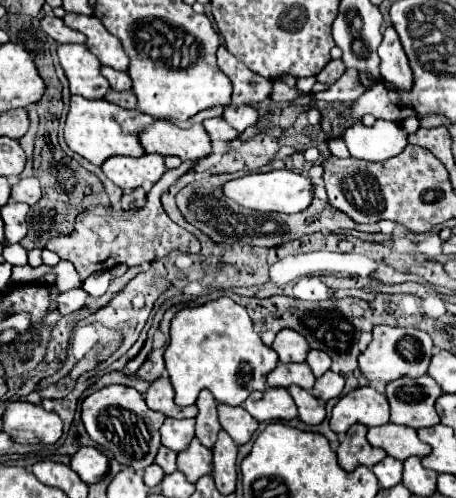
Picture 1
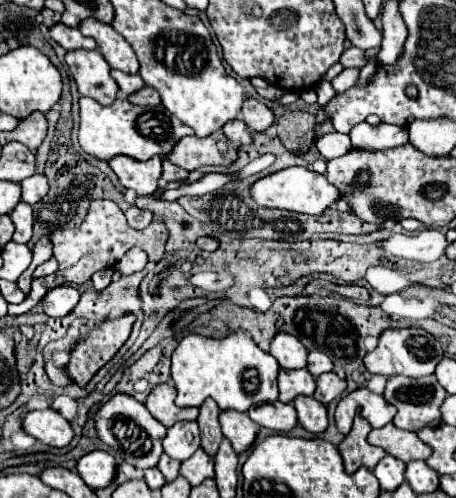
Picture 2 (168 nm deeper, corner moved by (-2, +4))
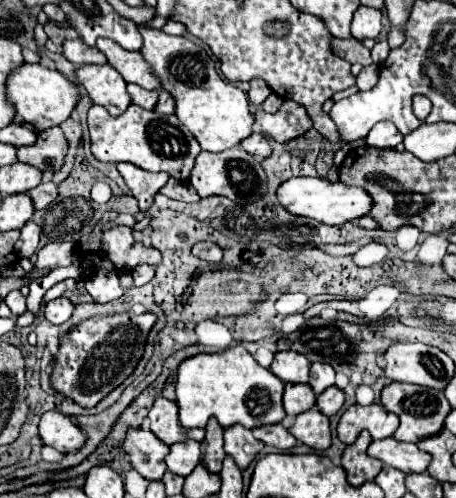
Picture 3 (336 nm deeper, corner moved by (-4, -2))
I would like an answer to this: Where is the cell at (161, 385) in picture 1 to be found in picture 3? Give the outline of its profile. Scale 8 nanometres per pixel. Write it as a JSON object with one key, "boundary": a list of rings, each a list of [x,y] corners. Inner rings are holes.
{"boundary":[[[157,398],[155,404],[151,406],[147,418],[149,418],[149,428],[151,432],[161,440],[165,442],[167,446],[175,444],[175,442],[181,442],[181,440],[197,440],[201,442],[205,432],[203,428],[181,428],[179,420],[177,420],[177,404],[167,400],[167,398]]]}

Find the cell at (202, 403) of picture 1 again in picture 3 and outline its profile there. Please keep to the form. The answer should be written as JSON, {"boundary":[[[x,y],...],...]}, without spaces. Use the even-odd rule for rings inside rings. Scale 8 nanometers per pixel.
{"boundary":[[[211,418],[205,428],[205,440],[201,442],[201,464],[209,472],[219,474],[225,456],[227,454],[223,450],[223,428],[215,418]]]}

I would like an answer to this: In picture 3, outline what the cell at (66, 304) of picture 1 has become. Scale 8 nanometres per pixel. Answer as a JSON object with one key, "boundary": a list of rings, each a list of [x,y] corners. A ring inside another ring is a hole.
{"boundary":[[[57,298],[57,300],[51,300],[51,302],[47,302],[45,304],[45,308],[43,308],[43,316],[51,322],[51,324],[63,324],[63,322],[67,322],[69,318],[71,318],[71,314],[73,314],[73,304],[67,300],[67,298]]]}

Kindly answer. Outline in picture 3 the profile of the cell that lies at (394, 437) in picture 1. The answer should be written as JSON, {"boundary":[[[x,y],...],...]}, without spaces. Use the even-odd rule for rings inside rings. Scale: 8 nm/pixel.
{"boundary":[[[395,438],[371,442],[367,454],[405,474],[421,474],[427,470],[429,462],[431,462],[431,456],[425,454],[423,450],[419,450],[417,444],[397,442]]]}

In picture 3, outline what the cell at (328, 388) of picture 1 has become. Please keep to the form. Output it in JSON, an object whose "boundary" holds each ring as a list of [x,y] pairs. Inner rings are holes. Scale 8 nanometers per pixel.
{"boundary":[[[331,386],[317,396],[317,410],[325,416],[333,416],[341,410],[343,402],[345,402],[345,394],[337,386]]]}

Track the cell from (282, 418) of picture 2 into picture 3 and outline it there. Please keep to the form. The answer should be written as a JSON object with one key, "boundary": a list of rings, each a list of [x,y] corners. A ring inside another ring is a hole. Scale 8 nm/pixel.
{"boundary":[[[271,424],[271,426],[255,428],[255,430],[253,430],[253,436],[255,436],[257,440],[261,440],[263,444],[275,446],[275,448],[279,448],[279,450],[283,450],[283,452],[291,450],[291,448],[297,444],[297,440],[295,440],[293,436],[289,436],[289,430],[287,430],[283,424]]]}

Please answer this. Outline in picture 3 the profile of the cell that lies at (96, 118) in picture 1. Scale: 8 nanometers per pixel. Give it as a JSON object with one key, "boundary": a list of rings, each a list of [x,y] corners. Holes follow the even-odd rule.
{"boundary":[[[131,104],[121,116],[111,116],[101,106],[91,106],[89,116],[91,132],[91,152],[101,162],[131,162],[149,172],[167,172],[179,182],[187,182],[195,164],[195,158],[201,152],[193,134],[177,120],[177,116],[161,116],[159,112],[143,110],[141,106]]]}

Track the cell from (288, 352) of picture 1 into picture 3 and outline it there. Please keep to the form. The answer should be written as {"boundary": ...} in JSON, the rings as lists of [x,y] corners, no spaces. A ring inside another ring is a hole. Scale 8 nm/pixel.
{"boundary":[[[289,350],[289,352],[277,352],[269,370],[285,384],[287,382],[305,384],[309,378],[309,366],[311,366],[311,362],[305,356]]]}

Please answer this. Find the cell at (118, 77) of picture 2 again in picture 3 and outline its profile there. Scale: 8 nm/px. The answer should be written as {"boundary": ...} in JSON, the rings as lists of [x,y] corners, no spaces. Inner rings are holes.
{"boundary":[[[129,84],[127,90],[129,90],[129,94],[131,94],[131,100],[133,100],[137,106],[141,106],[141,108],[145,108],[145,110],[153,110],[153,108],[155,108],[157,98],[159,98],[159,92],[157,92],[157,90],[143,90],[141,86],[135,86],[135,84]]]}

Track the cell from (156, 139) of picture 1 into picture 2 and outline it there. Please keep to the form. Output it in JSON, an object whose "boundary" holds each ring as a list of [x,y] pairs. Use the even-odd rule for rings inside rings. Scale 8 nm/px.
{"boundary":[[[223,132],[209,134],[207,138],[187,136],[175,144],[175,150],[167,154],[167,160],[185,168],[195,170],[205,164],[227,166],[237,158],[237,146],[231,144]]]}

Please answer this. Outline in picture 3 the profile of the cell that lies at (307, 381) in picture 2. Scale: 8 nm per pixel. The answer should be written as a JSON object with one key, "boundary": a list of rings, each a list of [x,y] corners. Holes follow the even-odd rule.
{"boundary":[[[285,384],[283,404],[287,416],[297,416],[315,406],[315,392],[309,388],[309,384]]]}

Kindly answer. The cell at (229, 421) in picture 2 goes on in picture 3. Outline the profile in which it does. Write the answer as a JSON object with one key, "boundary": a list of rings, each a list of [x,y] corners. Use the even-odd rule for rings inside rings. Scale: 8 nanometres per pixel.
{"boundary":[[[235,424],[225,430],[225,452],[229,456],[233,456],[233,460],[237,462],[237,466],[241,470],[245,470],[263,448],[265,448],[265,444],[255,440],[251,430],[247,430],[243,426]]]}

